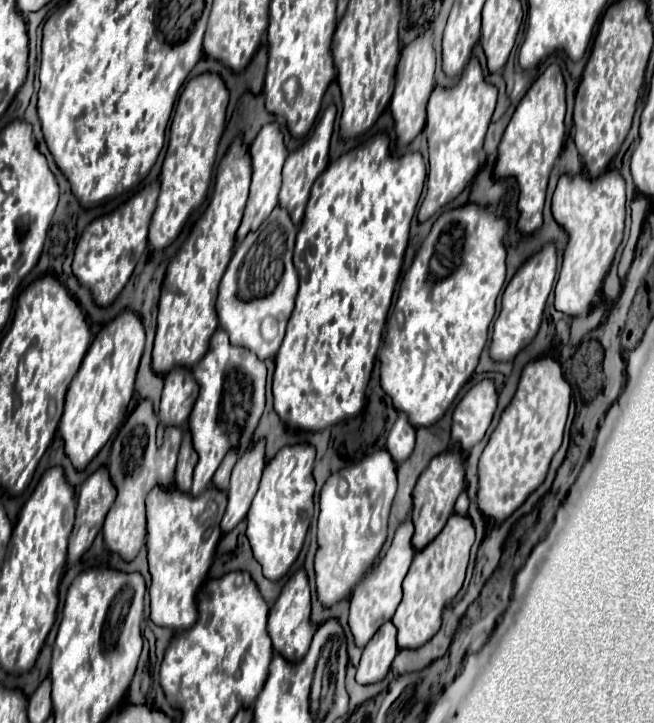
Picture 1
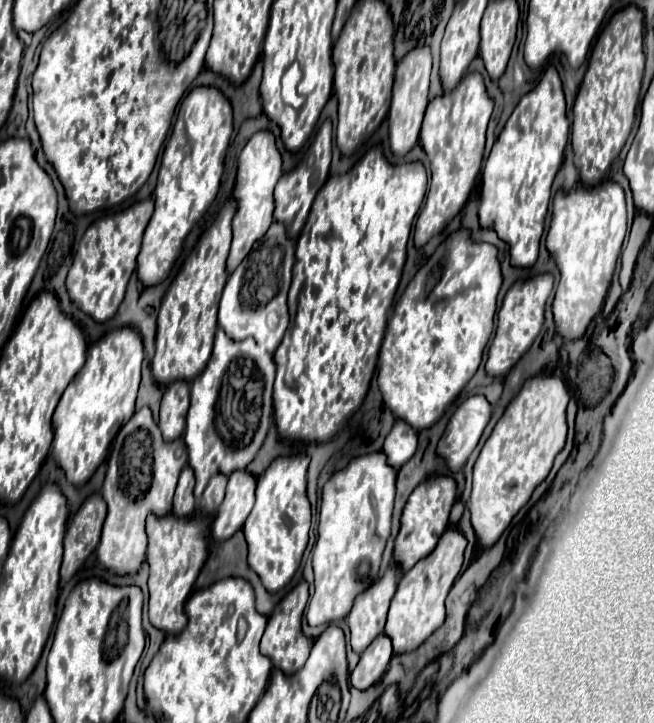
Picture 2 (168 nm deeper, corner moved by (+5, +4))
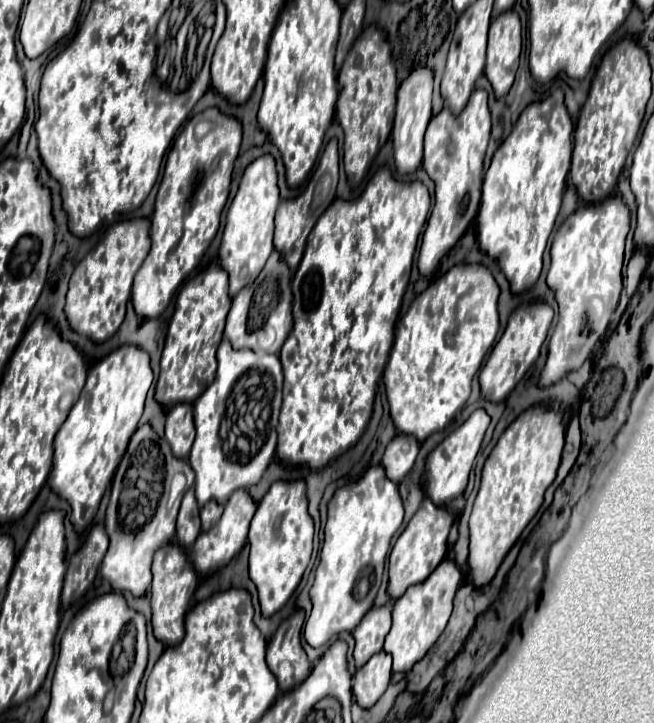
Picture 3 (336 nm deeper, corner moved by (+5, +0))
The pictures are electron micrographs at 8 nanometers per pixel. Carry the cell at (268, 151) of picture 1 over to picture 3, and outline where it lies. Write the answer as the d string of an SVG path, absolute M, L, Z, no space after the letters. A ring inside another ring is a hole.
M263 154L245 168L239 182L239 190L227 210L227 224L219 248L219 260L221 268L225 268L229 274L231 296L235 296L245 284L249 284L259 274L265 260L269 258L273 250L273 216L279 200L281 196L277 188L275 160L271 154Z

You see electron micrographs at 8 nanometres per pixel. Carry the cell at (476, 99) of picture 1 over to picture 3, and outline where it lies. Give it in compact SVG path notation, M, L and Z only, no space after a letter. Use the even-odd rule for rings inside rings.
M483 88L473 90L467 106L459 116L453 116L447 106L431 118L425 132L425 156L423 168L435 182L435 206L429 214L427 228L423 232L417 268L423 276L431 276L441 260L463 232L473 222L483 182L483 158L491 134L491 112L487 106L487 92Z

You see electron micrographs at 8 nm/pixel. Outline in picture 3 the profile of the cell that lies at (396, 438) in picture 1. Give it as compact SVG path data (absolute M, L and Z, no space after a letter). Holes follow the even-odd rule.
M397 434L385 448L381 462L387 472L387 478L399 484L405 478L405 474L413 468L417 452L419 452L419 442L413 436Z

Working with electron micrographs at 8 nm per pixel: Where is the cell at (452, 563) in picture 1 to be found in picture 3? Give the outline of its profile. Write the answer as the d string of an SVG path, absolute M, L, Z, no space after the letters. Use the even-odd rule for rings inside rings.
M445 558L427 580L409 586L407 592L393 604L393 626L385 638L383 650L393 656L393 672L407 672L425 656L447 626L453 608L453 596L461 584L461 572L451 558Z

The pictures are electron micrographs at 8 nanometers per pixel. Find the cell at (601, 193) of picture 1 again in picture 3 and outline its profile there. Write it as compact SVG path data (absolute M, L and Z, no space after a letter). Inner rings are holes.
M617 194L605 198L603 202L577 208L555 232L547 284L555 290L559 322L549 340L549 358L541 374L541 386L549 386L561 380L567 372L577 370L593 352L595 344L603 338L609 316L617 308L623 288L621 268L629 220L631 212Z

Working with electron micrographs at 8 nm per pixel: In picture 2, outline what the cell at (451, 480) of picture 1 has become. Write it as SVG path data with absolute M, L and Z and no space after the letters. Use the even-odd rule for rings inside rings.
M447 476L429 478L411 492L401 516L401 530L395 538L395 548L393 548L393 562L401 566L401 574L409 572L419 560L423 560L433 552L441 534L447 530L449 512L455 500L457 500L457 484L453 478Z

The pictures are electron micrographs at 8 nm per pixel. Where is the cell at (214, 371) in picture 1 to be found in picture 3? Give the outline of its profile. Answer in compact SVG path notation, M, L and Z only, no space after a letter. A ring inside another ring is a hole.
M227 338L221 340L217 350L217 376L193 404L197 436L189 454L189 464L195 472L195 496L199 506L207 500L221 500L221 504L225 504L237 488L257 484L275 455L275 426L279 422L283 386L278 353L259 358L251 350L233 350ZM271 384L275 388L271 388ZM231 396L233 426L223 426Z

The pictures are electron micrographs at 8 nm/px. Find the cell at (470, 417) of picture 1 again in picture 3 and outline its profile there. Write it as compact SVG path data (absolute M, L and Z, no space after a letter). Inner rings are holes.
M479 408L475 410L457 430L453 430L429 456L427 456L427 466L425 466L425 478L427 478L427 498L431 502L435 502L437 506L457 498L459 494L465 492L465 486L467 486L467 480L469 480L469 472L471 472L471 466L475 462L475 456L481 448L481 442L483 442L483 436L485 436L485 430L489 426L489 414Z

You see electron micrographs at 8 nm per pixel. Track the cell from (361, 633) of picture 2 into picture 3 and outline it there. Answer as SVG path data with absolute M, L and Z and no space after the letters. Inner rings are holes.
M387 600L383 606L373 606L365 616L363 622L353 630L355 638L355 666L361 668L373 654L381 652L383 640L391 628L391 606L393 600Z

